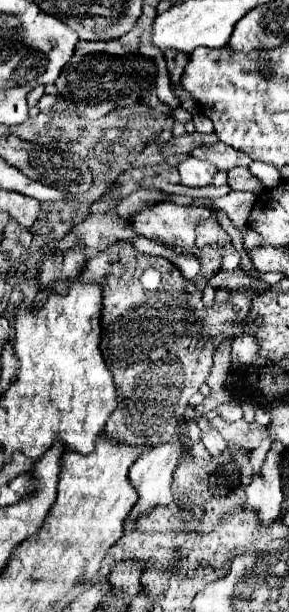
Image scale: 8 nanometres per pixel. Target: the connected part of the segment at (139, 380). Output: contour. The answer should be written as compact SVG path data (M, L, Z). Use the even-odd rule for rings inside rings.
M119 241L93 255L85 265L85 273L81 273L81 281L101 281L105 285L101 351L117 385L119 409L123 409L123 415L109 417L105 433L121 441L129 441L129 445L153 447L161 445L161 441L169 441L169 437L175 437L191 395L197 393L211 375L213 353L217 347L225 339L251 335L261 327L257 317L237 321L237 309L231 305L231 301L213 301L211 305L205 305L203 291L193 281L187 281L169 259L139 253L127 241ZM119 265L127 265L121 275Z

